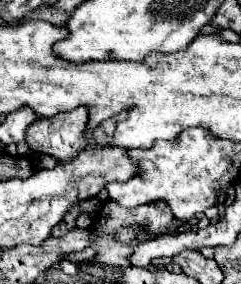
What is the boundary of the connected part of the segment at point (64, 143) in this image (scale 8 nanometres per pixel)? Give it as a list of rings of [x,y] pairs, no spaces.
[[[78,106],[70,112],[60,112],[50,120],[38,120],[28,128],[26,142],[32,150],[44,152],[58,162],[70,162],[86,146],[82,132],[88,126],[88,116],[90,112],[84,106]]]

